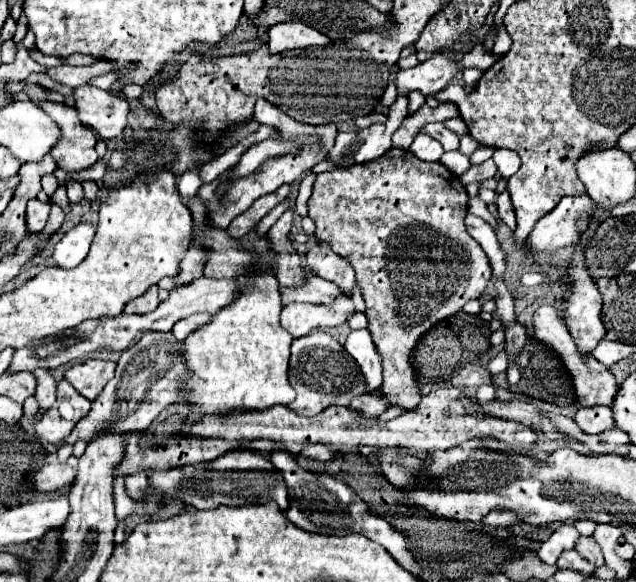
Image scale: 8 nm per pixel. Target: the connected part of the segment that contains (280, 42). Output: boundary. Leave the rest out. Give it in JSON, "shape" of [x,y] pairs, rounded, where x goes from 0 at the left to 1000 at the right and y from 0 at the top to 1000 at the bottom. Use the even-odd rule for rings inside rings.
{"shape":[[[437,40],[421,50],[421,81],[425,91],[443,91],[453,84],[481,84],[481,81],[509,81],[519,67],[503,53],[478,40]]]}

